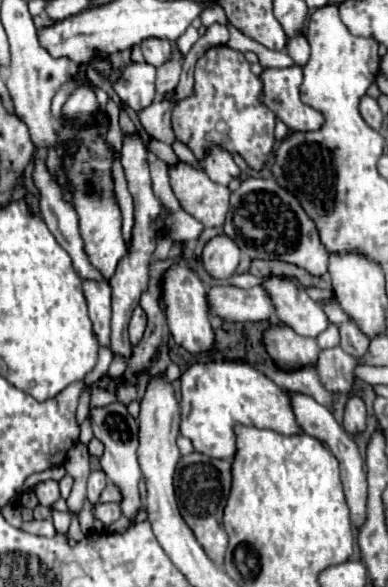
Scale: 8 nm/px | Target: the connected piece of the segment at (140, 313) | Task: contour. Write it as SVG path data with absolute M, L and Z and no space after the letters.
M138 306L130 318L130 326L128 326L128 332L130 332L130 342L132 344L138 344L142 340L142 334L144 334L144 328L146 328L146 314L144 310Z

